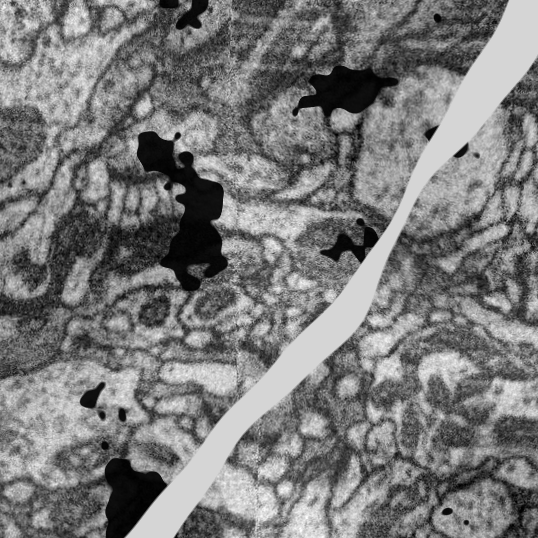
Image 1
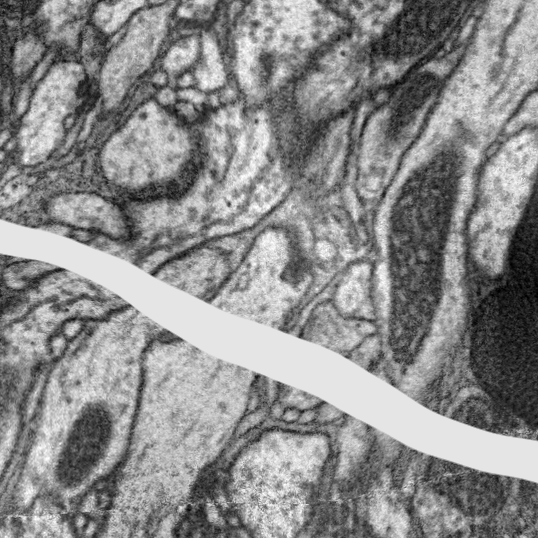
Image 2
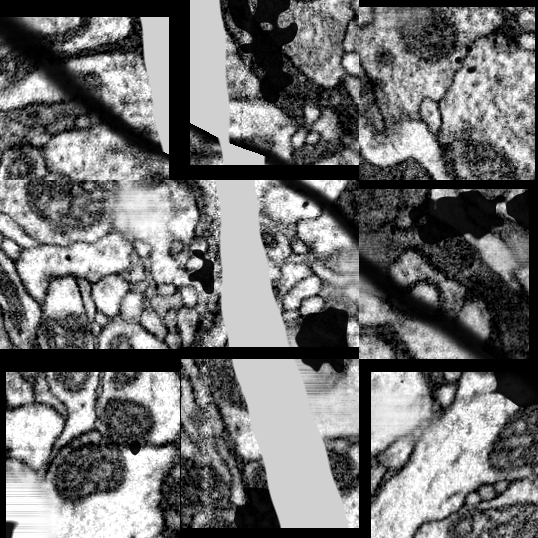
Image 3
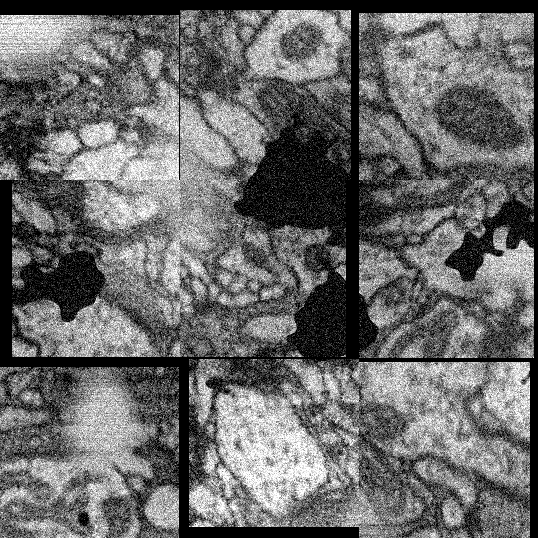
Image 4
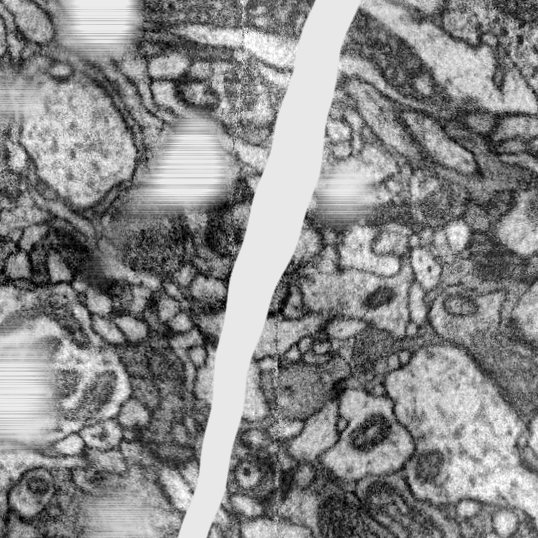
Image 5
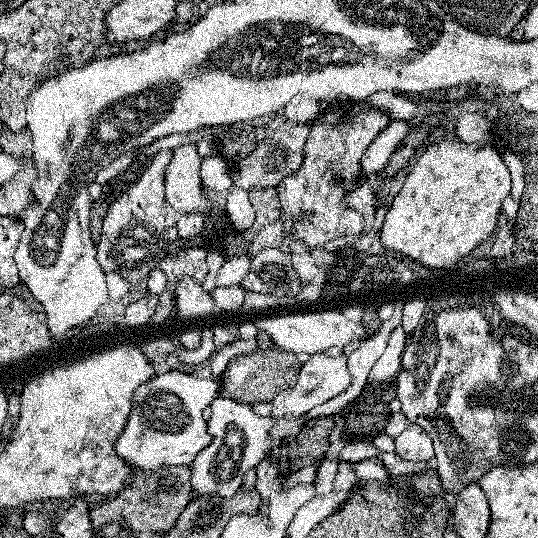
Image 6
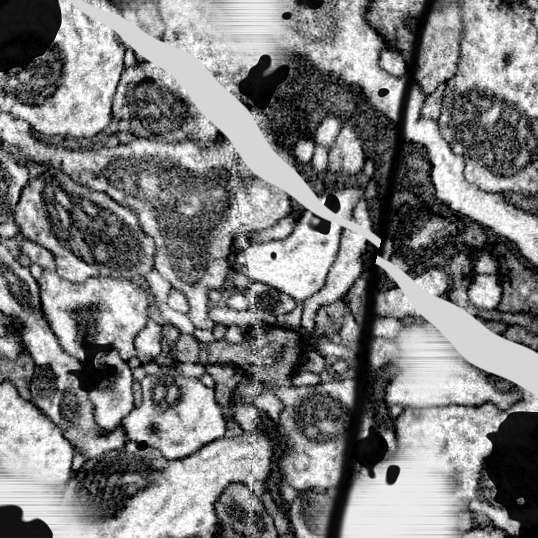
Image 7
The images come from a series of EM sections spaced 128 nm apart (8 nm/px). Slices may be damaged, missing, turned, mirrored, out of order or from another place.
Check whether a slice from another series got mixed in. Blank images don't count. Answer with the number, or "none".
2

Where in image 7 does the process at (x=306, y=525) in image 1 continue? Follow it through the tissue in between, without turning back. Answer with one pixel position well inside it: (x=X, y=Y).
(x=179, y=418)

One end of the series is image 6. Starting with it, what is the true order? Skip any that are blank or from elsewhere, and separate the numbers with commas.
6, 5, 4, 1, 7, 3

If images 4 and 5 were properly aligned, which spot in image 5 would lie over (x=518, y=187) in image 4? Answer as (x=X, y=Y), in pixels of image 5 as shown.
(x=165, y=405)

